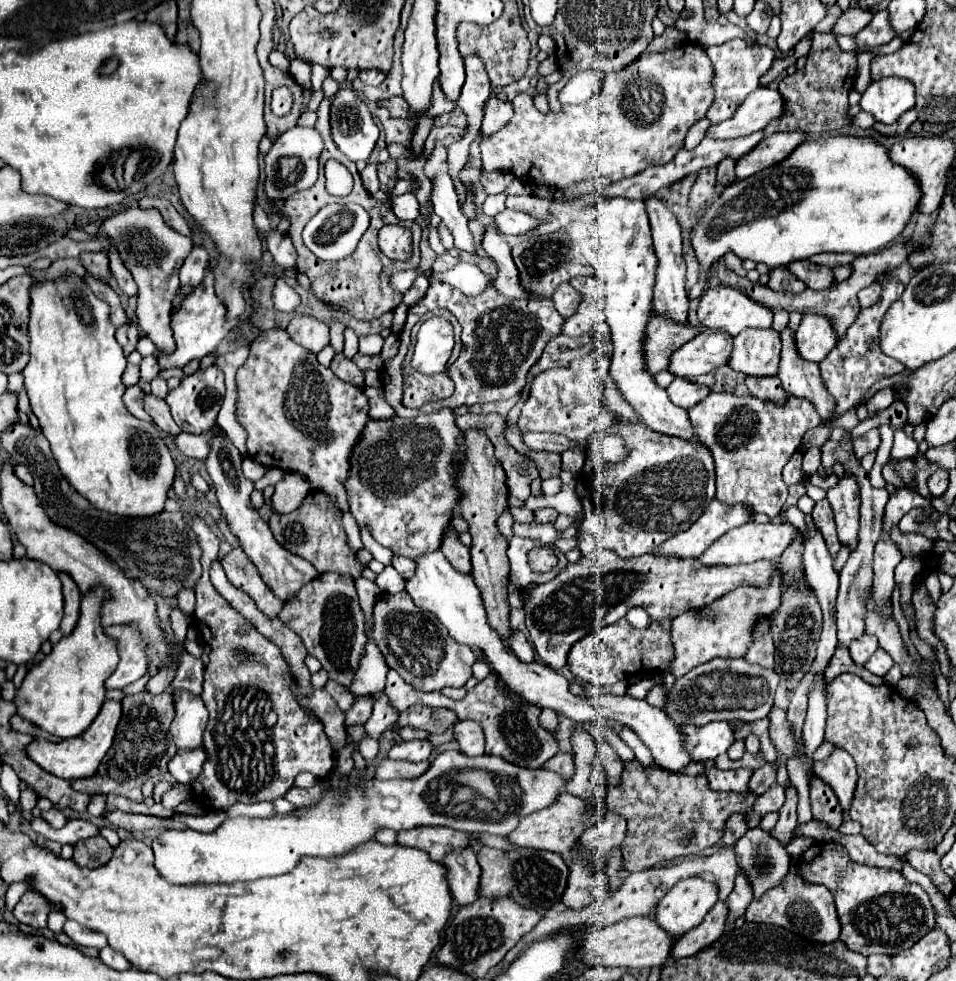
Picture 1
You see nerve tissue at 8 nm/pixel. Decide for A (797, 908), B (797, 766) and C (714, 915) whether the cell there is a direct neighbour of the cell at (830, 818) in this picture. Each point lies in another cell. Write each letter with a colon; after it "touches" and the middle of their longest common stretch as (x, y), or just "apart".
A: apart
B: touches (809, 797)
C: apart

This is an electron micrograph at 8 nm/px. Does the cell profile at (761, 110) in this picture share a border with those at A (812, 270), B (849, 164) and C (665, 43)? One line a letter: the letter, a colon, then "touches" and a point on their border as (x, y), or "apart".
A: apart
B: apart
C: apart

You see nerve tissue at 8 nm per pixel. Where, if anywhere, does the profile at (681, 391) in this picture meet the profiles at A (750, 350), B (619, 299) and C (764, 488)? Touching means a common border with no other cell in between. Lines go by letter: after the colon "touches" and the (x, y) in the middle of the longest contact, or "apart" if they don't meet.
A: apart
B: touches (673, 402)
C: touches (699, 402)

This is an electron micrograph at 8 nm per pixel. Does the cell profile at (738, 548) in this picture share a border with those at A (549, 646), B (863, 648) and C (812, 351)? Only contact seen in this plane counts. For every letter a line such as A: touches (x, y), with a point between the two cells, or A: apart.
A: touches (734, 564)
B: apart
C: apart

